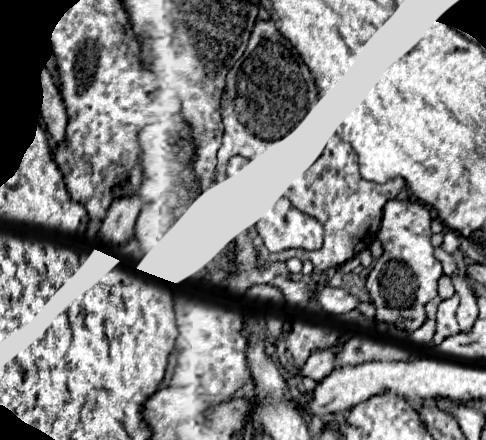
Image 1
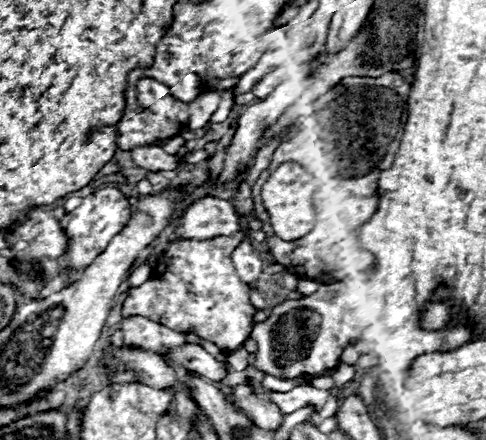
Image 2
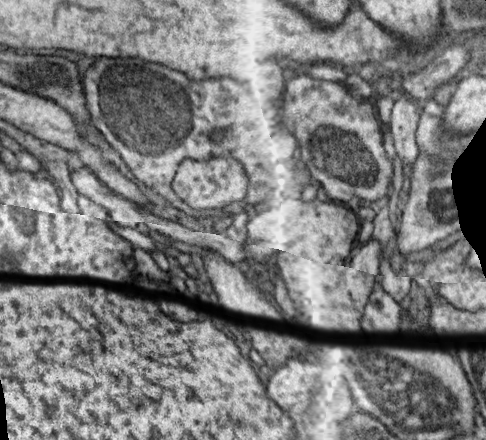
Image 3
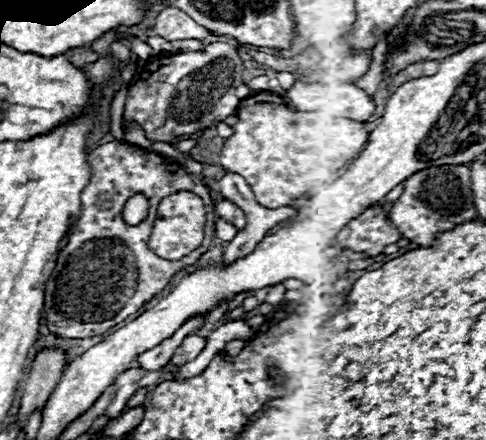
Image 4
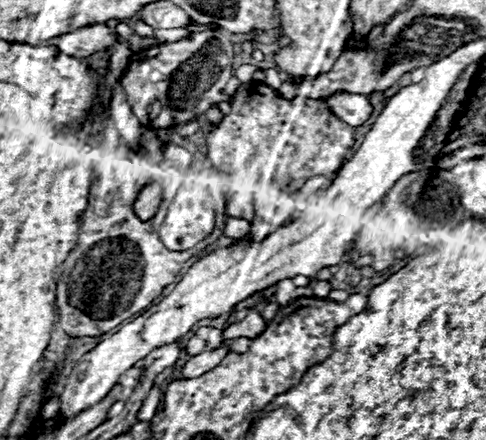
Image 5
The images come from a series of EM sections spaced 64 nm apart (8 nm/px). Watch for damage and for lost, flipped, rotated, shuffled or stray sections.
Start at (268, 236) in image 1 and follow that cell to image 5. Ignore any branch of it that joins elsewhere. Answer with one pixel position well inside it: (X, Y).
(190, 220)

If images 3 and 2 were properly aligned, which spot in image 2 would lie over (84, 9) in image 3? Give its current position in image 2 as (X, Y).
(454, 73)

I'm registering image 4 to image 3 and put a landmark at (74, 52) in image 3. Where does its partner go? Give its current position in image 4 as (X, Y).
(29, 337)

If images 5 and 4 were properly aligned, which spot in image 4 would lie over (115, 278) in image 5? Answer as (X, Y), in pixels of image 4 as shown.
(105, 283)

